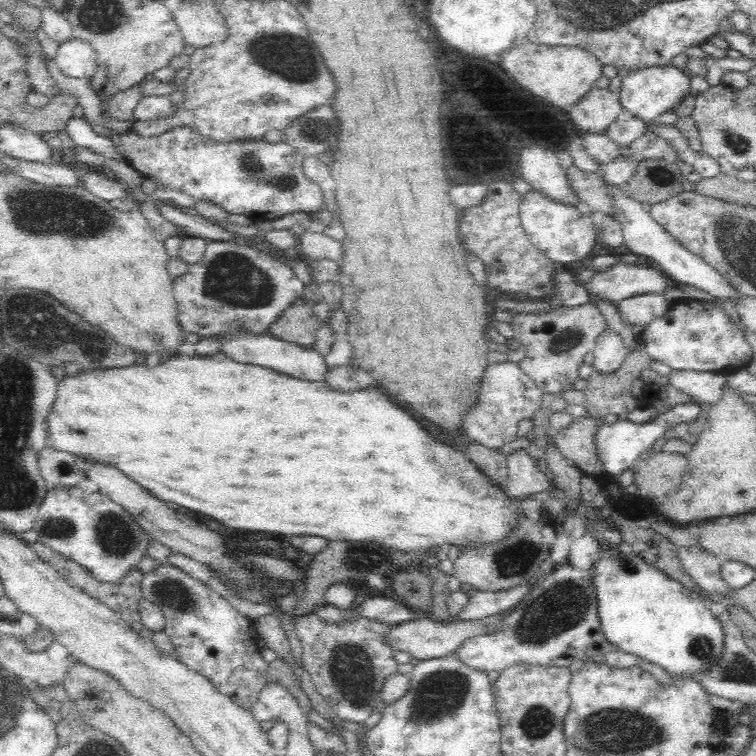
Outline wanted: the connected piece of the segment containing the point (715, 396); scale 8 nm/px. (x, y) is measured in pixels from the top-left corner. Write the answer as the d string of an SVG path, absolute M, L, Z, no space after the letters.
M672 371L668 374L669 384L676 387L698 404L714 405L722 396L722 386L727 384L726 375L718 372L696 372L696 371Z

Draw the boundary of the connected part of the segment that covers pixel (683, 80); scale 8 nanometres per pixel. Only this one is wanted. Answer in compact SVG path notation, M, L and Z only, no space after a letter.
M672 65L648 67L631 72L623 78L618 94L619 101L632 116L647 123L653 122L660 114L678 106L684 97L690 94L691 82L689 77L684 70Z

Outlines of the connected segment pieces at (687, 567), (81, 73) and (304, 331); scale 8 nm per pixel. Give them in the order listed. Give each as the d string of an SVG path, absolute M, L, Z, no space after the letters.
M674 546L686 574L705 592L724 596L734 592L720 575L722 561L705 552L701 546Z
M74 37L58 45L54 60L61 73L72 78L90 78L98 69L92 46Z
M306 297L288 306L267 331L272 337L286 340L304 348L312 348L317 331L323 326L314 316L314 307Z

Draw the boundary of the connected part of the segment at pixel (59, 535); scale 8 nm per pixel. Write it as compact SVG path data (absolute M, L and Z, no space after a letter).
M78 486L49 489L42 506L38 508L33 529L38 533L40 542L66 559L87 568L100 582L116 582L126 576L132 568L138 567L140 560L148 555L151 541L150 536L134 520L134 517L119 504L114 503L100 491L88 493Z

